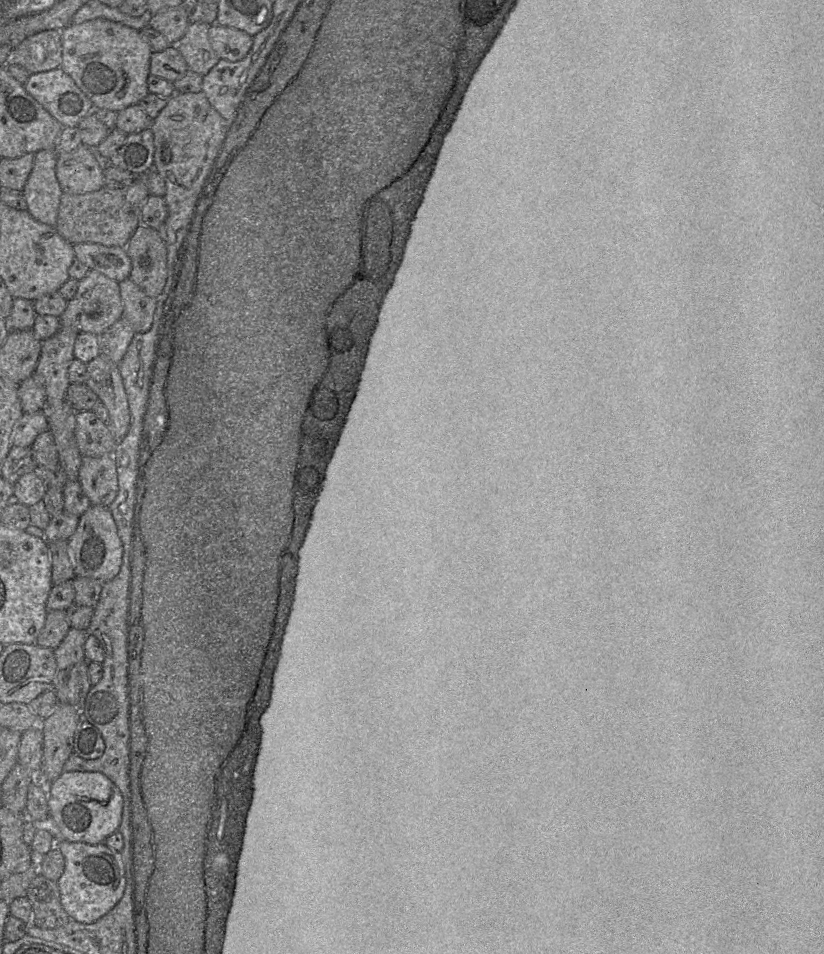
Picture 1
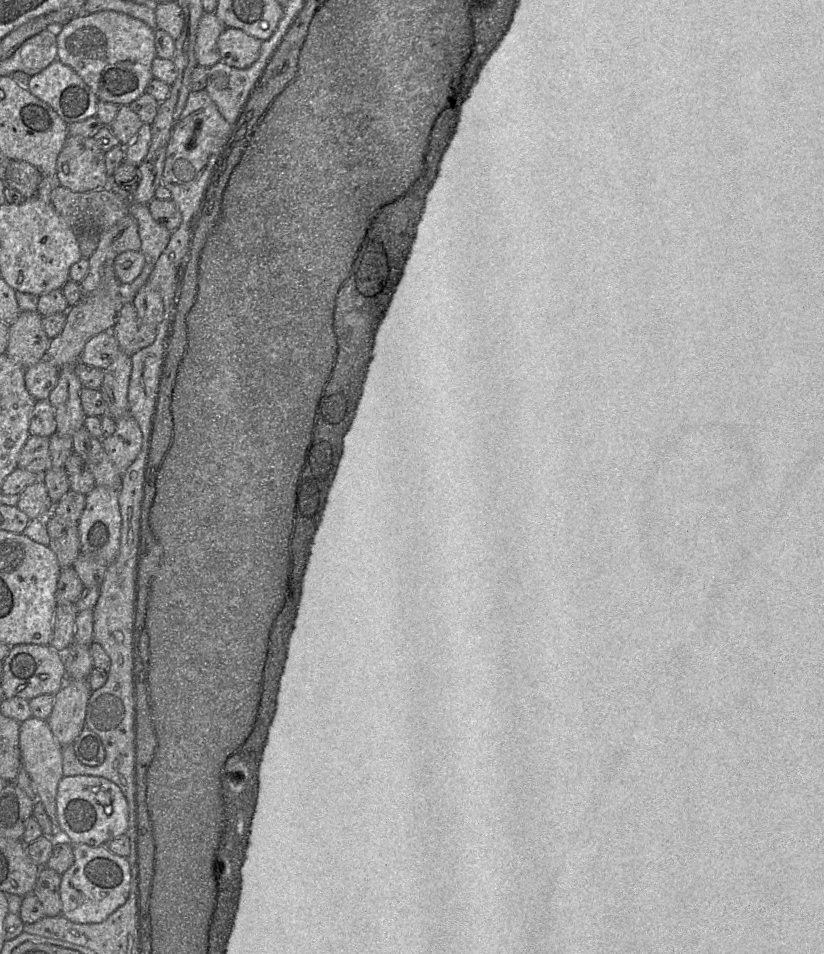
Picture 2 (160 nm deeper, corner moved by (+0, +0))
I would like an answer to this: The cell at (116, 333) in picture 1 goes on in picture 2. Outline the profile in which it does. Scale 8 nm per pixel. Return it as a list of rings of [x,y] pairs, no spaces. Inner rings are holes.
[[[120,351],[117,358],[103,370],[100,391],[107,405],[107,413],[114,419],[129,414],[128,386],[131,357]]]

